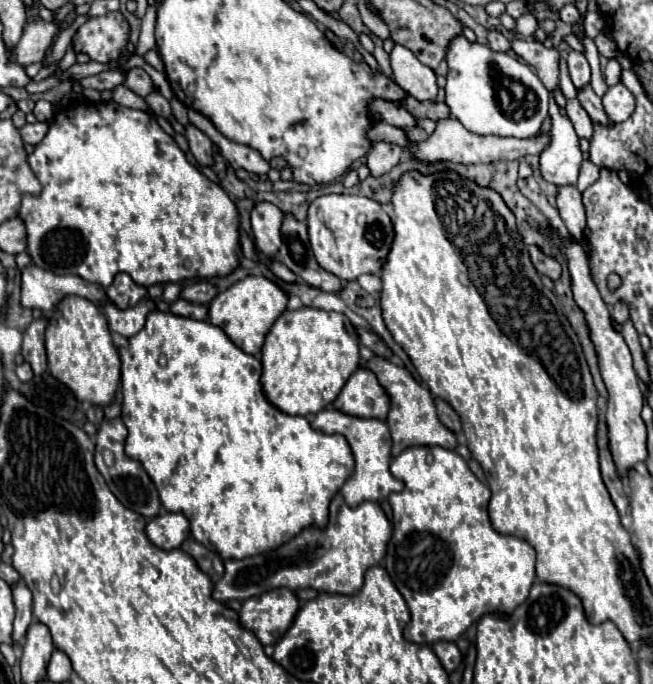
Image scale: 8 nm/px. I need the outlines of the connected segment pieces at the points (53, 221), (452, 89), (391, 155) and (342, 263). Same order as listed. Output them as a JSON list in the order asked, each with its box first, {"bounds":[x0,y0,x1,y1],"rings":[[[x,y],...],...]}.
[{"bounds":[19,101,241,287],"rings":[[[115,101],[95,105],[95,103],[81,103],[71,109],[61,109],[49,123],[49,133],[45,139],[35,145],[33,153],[27,157],[35,177],[41,181],[43,191],[41,195],[25,195],[21,201],[21,211],[19,217],[25,221],[27,227],[27,253],[33,259],[33,265],[39,265],[43,269],[49,269],[57,275],[79,275],[85,281],[97,283],[101,287],[109,287],[113,277],[117,273],[129,273],[137,285],[151,287],[151,285],[165,285],[165,283],[183,283],[191,279],[211,279],[211,277],[225,277],[231,275],[237,265],[239,265],[239,255],[241,255],[241,245],[239,245],[239,227],[241,227],[241,217],[237,211],[237,205],[233,199],[225,193],[225,189],[211,179],[207,179],[195,165],[191,165],[185,157],[185,153],[179,149],[173,137],[169,137],[155,119],[151,119],[145,111],[129,109],[123,107]]]},{"bounds":[445,35,549,139],"rings":[[[455,35],[445,51],[449,65],[445,83],[445,103],[451,117],[459,119],[475,135],[501,135],[527,139],[535,137],[547,117],[549,93],[533,73],[509,53],[497,53],[485,43],[471,43],[465,35]]]},{"bounds":[365,143,401,177],"rings":[[[375,143],[371,153],[367,155],[365,165],[369,167],[371,177],[381,177],[389,173],[401,159],[401,149],[391,143]]]},{"bounds":[307,195,393,281],"rings":[[[323,195],[323,197],[317,197],[309,205],[307,225],[309,225],[309,239],[311,239],[311,247],[313,247],[317,263],[325,271],[337,275],[343,281],[355,281],[363,273],[379,273],[387,255],[389,255],[389,247],[393,243],[391,217],[385,213],[381,203],[377,203],[369,197],[361,197],[361,195]]]}]

